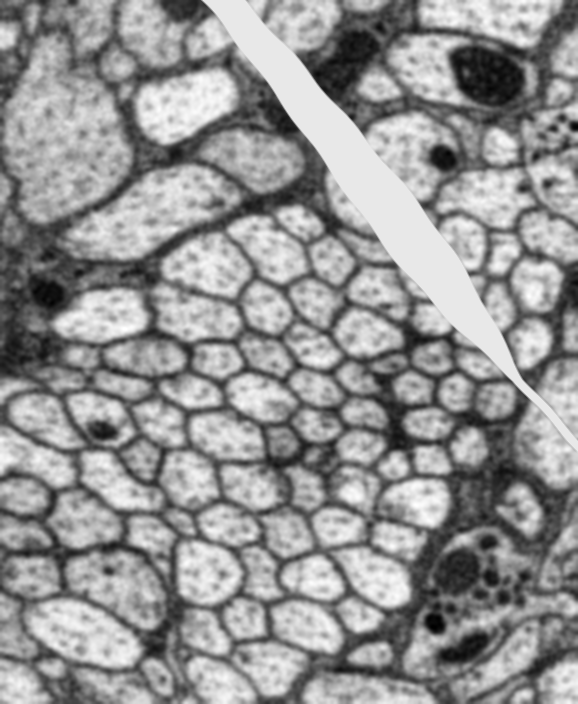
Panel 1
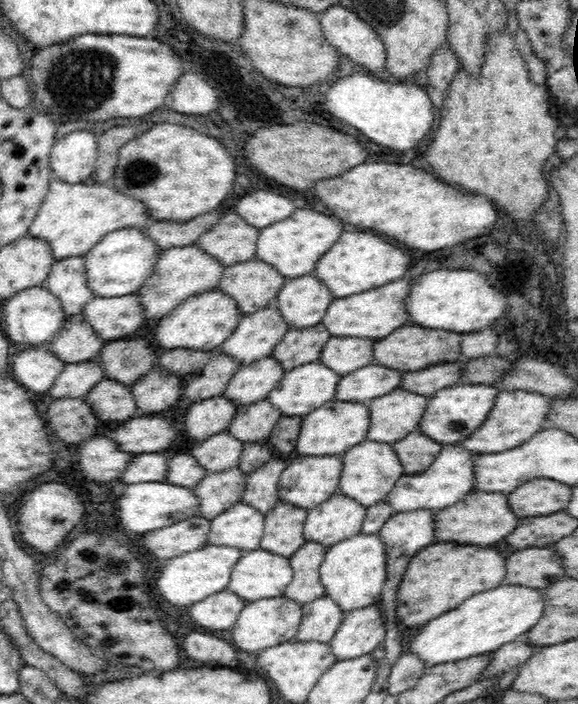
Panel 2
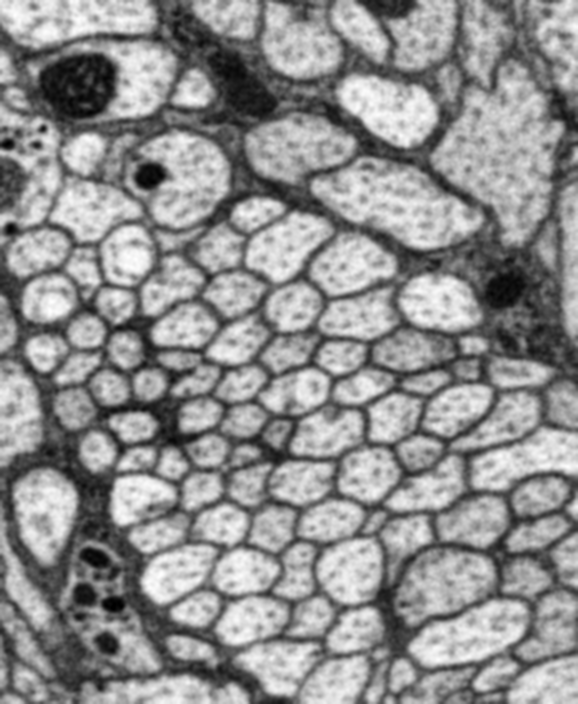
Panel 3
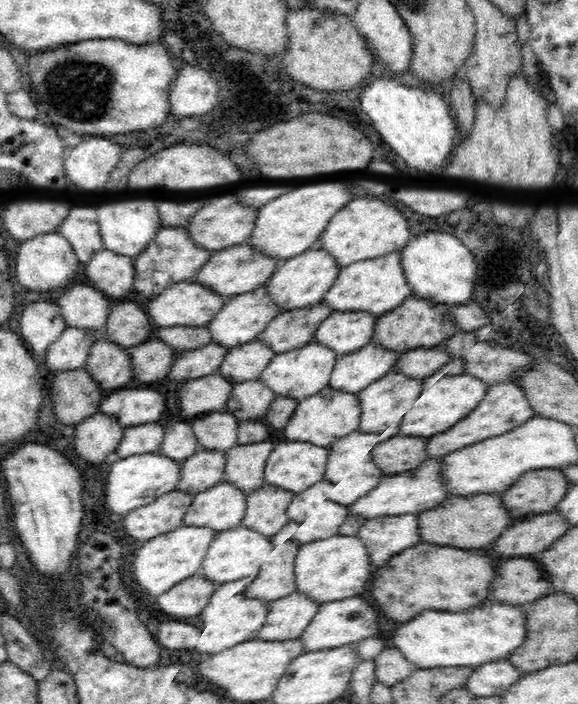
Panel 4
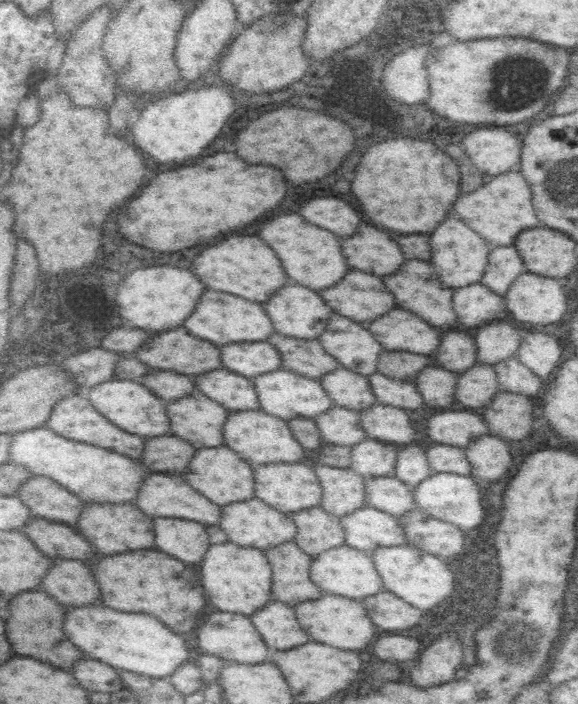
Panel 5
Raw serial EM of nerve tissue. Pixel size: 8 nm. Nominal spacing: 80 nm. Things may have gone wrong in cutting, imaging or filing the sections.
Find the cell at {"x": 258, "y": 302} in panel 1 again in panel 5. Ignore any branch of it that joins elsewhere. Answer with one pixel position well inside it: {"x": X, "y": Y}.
{"x": 297, "y": 312}

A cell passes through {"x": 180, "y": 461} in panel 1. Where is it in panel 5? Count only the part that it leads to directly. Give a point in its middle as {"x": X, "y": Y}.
{"x": 218, "y": 474}

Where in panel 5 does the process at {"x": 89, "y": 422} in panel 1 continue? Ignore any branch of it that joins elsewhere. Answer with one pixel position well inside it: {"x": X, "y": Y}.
{"x": 127, "y": 405}

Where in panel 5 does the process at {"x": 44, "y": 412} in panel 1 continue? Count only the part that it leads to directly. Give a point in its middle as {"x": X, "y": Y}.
{"x": 72, "y": 417}

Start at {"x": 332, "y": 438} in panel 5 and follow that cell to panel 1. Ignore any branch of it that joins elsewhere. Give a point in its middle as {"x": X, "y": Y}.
{"x": 315, "y": 427}

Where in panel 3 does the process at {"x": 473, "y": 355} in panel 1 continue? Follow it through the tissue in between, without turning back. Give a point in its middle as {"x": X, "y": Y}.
{"x": 76, "y": 369}

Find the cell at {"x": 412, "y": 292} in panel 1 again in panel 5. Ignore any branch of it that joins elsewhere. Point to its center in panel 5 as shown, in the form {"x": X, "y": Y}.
{"x": 459, "y": 257}

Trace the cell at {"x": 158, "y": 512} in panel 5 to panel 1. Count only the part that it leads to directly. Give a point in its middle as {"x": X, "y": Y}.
{"x": 101, "y": 471}

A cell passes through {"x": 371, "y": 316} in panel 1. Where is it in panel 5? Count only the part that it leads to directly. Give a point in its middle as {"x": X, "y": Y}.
{"x": 399, "y": 330}

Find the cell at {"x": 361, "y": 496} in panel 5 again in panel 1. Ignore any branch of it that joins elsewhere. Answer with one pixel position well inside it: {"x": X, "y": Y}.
{"x": 307, "y": 493}

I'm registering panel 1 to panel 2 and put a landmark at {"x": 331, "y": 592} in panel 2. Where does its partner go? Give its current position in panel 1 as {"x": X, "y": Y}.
{"x": 238, "y": 595}

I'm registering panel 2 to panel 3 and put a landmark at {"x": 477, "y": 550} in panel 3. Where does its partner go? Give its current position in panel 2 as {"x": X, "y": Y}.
{"x": 474, "y": 548}

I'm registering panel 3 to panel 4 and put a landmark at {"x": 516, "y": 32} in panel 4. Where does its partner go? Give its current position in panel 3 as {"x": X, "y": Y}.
{"x": 512, "y": 35}

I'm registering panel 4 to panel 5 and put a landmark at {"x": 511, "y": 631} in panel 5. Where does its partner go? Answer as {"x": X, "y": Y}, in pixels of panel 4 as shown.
{"x": 70, "y": 612}

